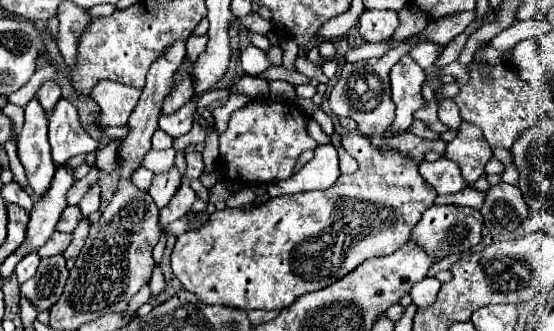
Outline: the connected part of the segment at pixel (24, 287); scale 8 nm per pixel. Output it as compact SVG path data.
M51 256L41 260L37 274L29 280L21 284L21 294L39 310L49 310L61 296L65 280L67 280L69 272L65 268L65 258L59 256Z

